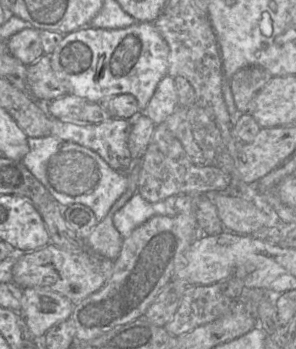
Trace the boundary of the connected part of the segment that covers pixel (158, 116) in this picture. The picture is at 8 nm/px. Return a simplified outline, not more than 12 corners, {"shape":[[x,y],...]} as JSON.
{"shape":[[174,78],[158,83],[143,113],[157,125],[178,106]]}

